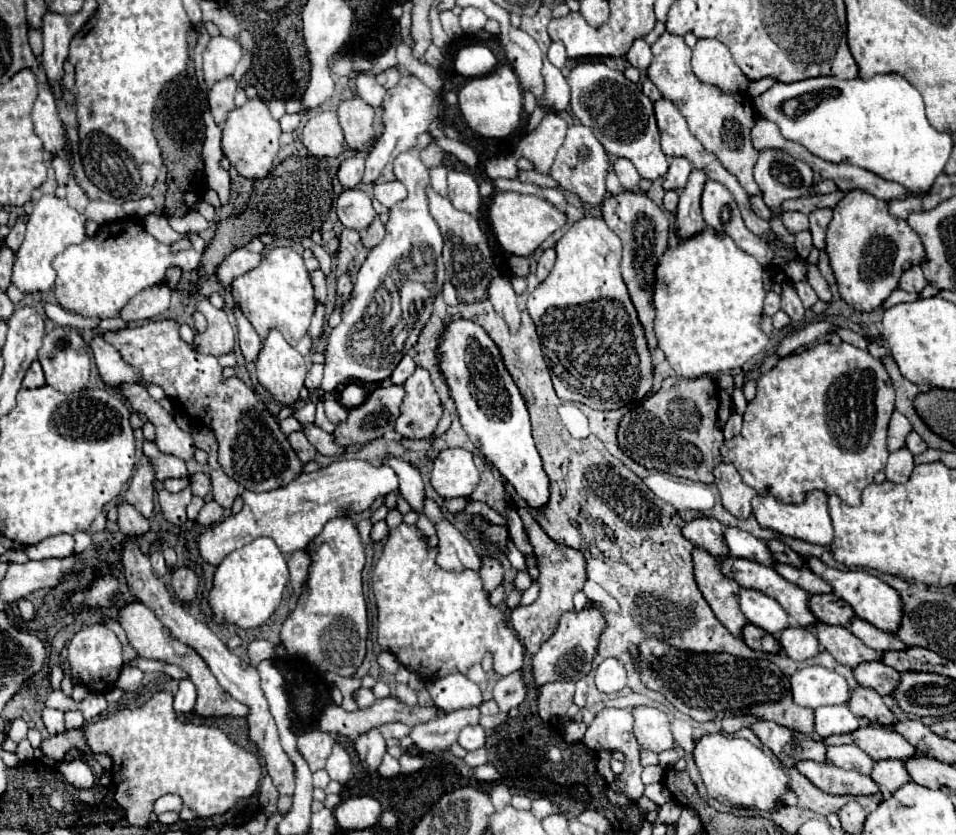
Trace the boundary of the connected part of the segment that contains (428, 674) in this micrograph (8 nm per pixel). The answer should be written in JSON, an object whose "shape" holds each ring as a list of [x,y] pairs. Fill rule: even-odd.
{"shape":[[[401,523],[399,527],[389,531],[383,555],[373,569],[373,595],[377,603],[377,643],[381,645],[381,649],[393,653],[403,667],[415,671],[421,679],[427,681],[445,677],[449,673],[467,673],[475,663],[481,663],[481,657],[485,653],[493,655],[493,669],[501,677],[521,669],[525,647],[515,635],[513,627],[509,627],[501,607],[491,605],[479,573],[471,569],[445,571],[435,563],[437,553],[439,549],[429,547],[427,535],[417,525]]]}

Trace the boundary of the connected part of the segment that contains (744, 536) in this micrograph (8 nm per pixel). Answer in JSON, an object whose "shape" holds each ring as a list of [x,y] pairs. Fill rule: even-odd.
{"shape":[[[727,527],[725,529],[725,543],[731,551],[731,557],[741,557],[741,559],[751,559],[755,563],[763,563],[767,567],[775,567],[775,559],[763,539],[753,537],[747,531],[741,531],[737,527]]]}

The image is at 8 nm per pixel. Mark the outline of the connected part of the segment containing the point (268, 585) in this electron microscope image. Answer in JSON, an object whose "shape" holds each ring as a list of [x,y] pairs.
{"shape":[[[259,537],[249,545],[229,553],[213,575],[213,589],[209,591],[209,609],[213,621],[253,629],[263,625],[281,603],[283,589],[289,583],[289,569],[283,553],[273,539]]]}

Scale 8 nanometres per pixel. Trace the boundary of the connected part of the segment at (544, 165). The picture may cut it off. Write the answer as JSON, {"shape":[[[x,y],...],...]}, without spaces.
{"shape":[[[549,113],[533,133],[525,135],[519,141],[517,149],[521,149],[521,155],[533,163],[533,169],[537,173],[549,173],[553,159],[563,145],[565,133],[567,123],[557,113]]]}

